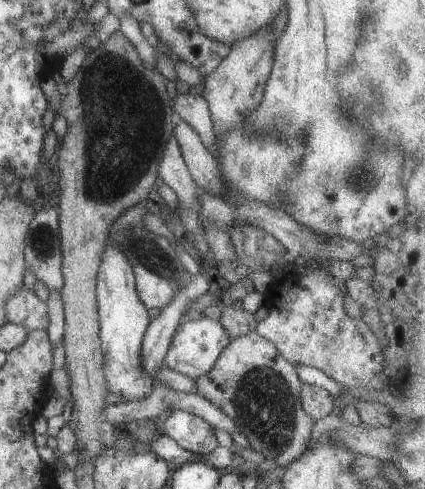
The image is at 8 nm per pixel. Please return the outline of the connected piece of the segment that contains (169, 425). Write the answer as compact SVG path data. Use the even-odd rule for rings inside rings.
M173 410L164 422L163 433L173 438L180 448L208 456L219 446L213 426L199 416L194 416L183 410Z

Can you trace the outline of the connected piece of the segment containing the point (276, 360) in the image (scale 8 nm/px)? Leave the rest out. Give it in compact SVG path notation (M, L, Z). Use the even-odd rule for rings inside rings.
M256 331L248 336L240 336L230 341L230 344L220 354L214 366L195 379L198 396L206 398L220 408L228 418L235 420L241 428L241 433L248 438L250 448L264 455L266 460L274 460L276 465L288 465L296 458L300 458L310 447L312 428L316 421L304 412L301 400L303 381L298 376L297 368L288 360L284 360L272 341L266 340Z

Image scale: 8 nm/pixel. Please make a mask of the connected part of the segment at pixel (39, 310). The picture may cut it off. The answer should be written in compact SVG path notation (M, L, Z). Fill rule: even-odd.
M22 284L22 288L8 298L4 304L6 322L26 328L28 332L48 330L50 314L48 302L39 298L33 290Z

